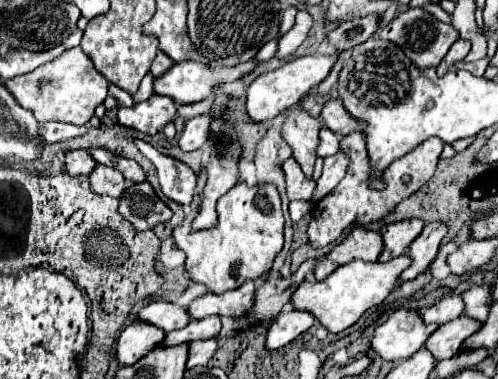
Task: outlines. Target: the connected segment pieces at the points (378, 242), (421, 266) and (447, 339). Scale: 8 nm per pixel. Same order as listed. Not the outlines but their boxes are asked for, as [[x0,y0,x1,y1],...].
[[314,226,382,280],[400,222,448,282],[426,314,482,360]]

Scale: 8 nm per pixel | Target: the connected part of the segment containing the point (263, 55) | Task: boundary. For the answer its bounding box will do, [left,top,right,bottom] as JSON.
[256,38,278,62]

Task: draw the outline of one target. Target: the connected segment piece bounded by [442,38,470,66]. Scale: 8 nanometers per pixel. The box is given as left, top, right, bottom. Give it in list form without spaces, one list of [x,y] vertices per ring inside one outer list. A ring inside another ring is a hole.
[[[460,38],[460,40],[456,40],[456,42],[450,46],[450,50],[448,50],[448,54],[444,56],[442,64],[446,64],[446,66],[452,66],[454,62],[458,62],[458,60],[464,60],[468,52],[470,52],[470,42]]]

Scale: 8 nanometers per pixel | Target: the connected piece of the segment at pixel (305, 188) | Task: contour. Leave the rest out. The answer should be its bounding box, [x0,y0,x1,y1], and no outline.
[282,158,316,200]

